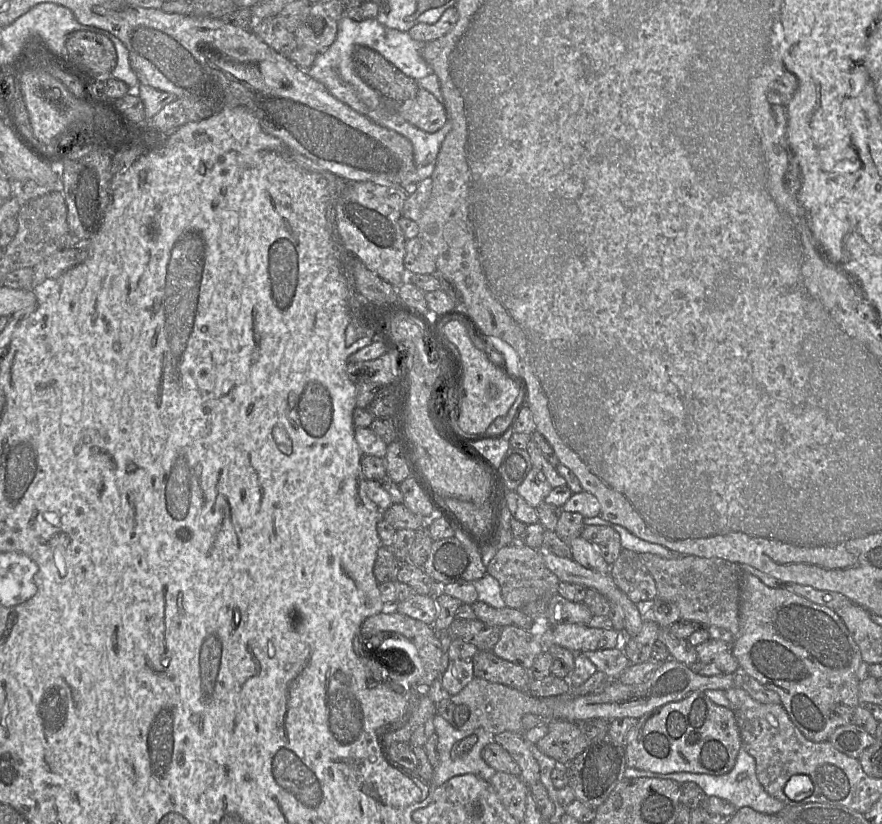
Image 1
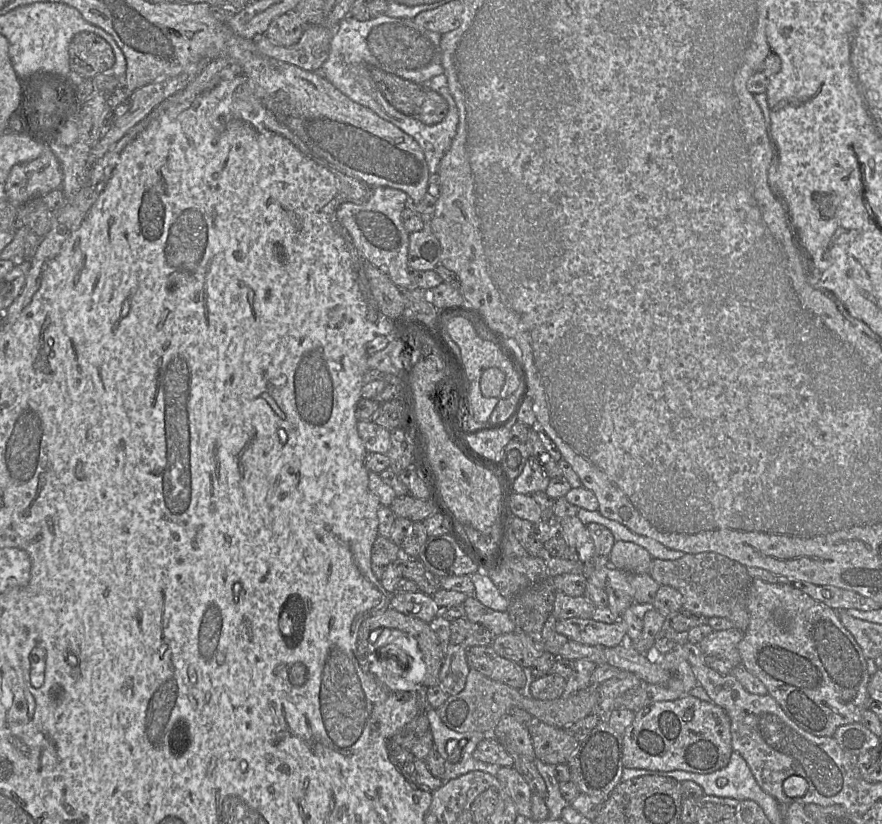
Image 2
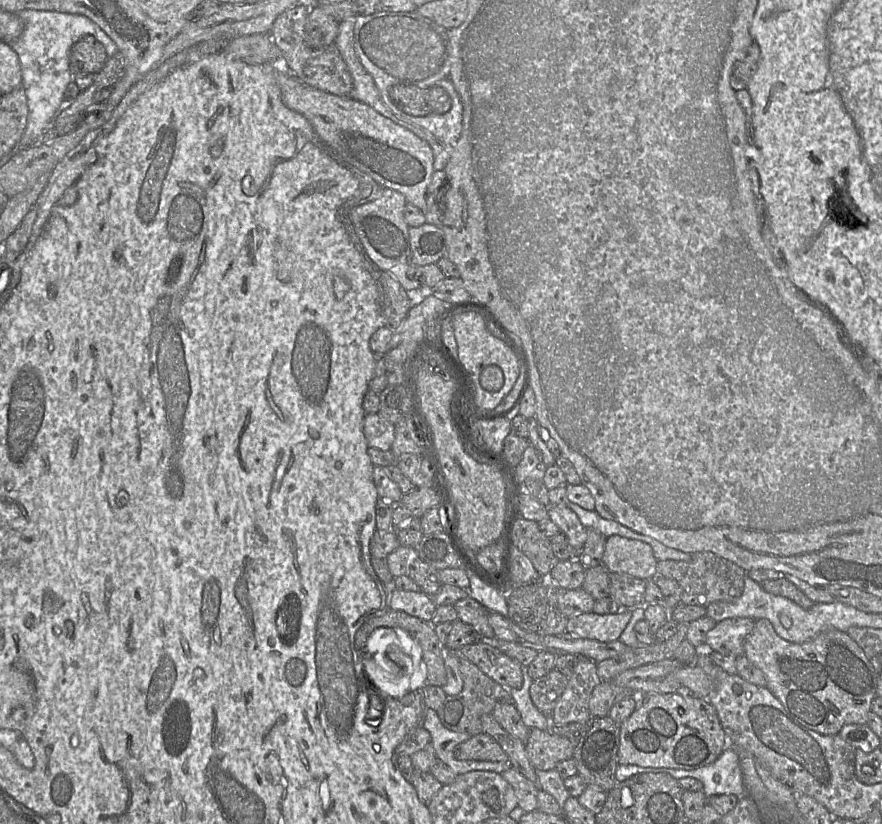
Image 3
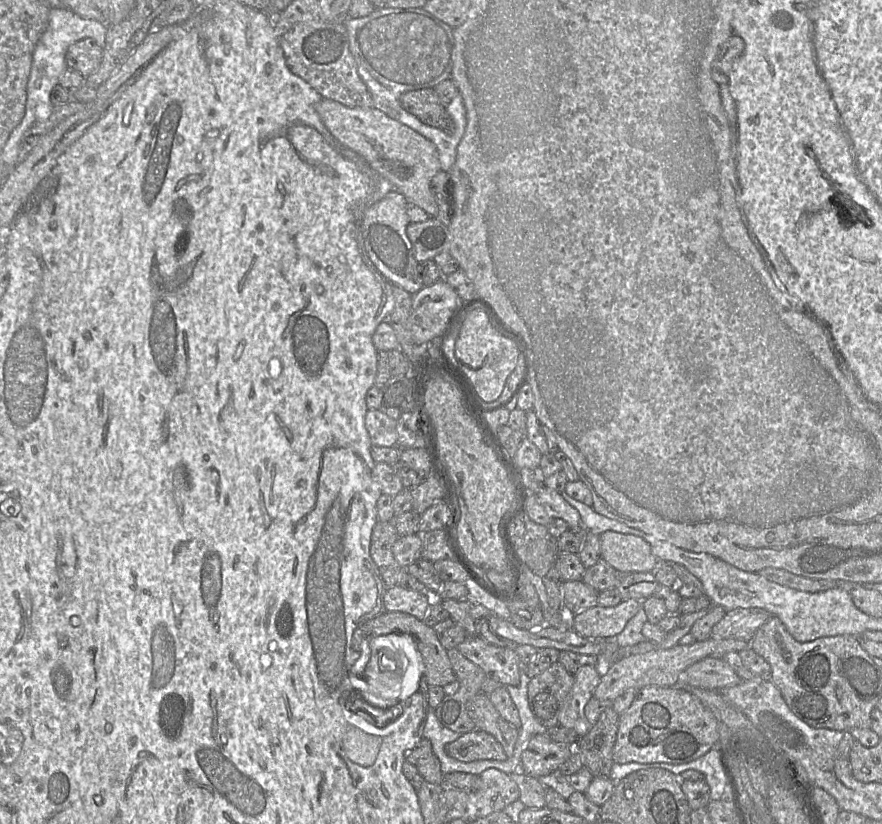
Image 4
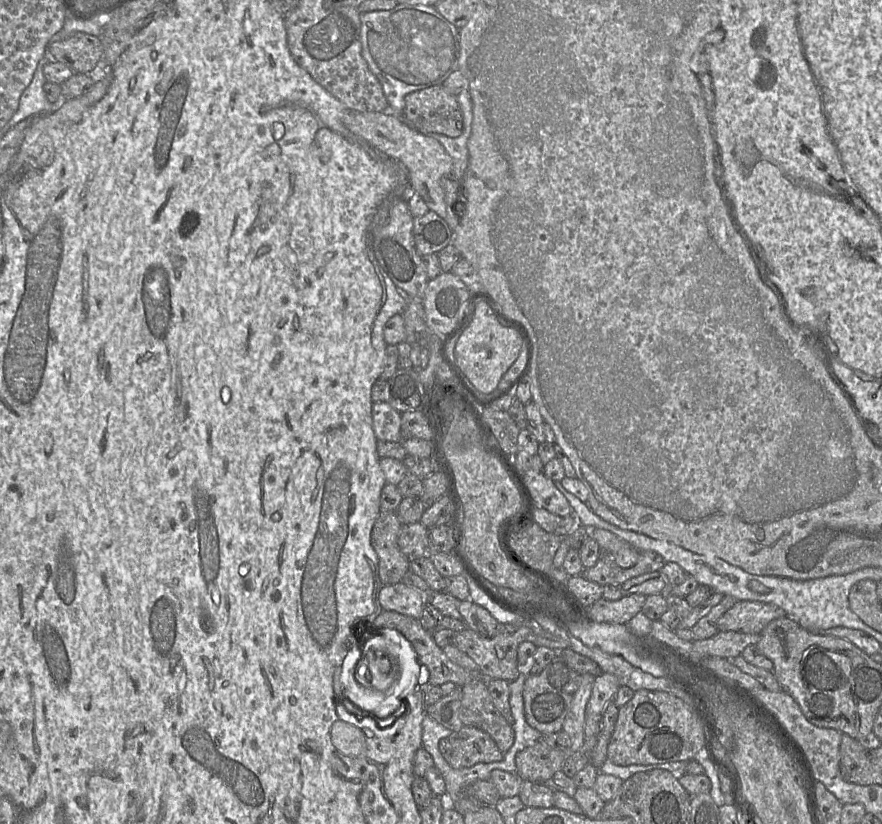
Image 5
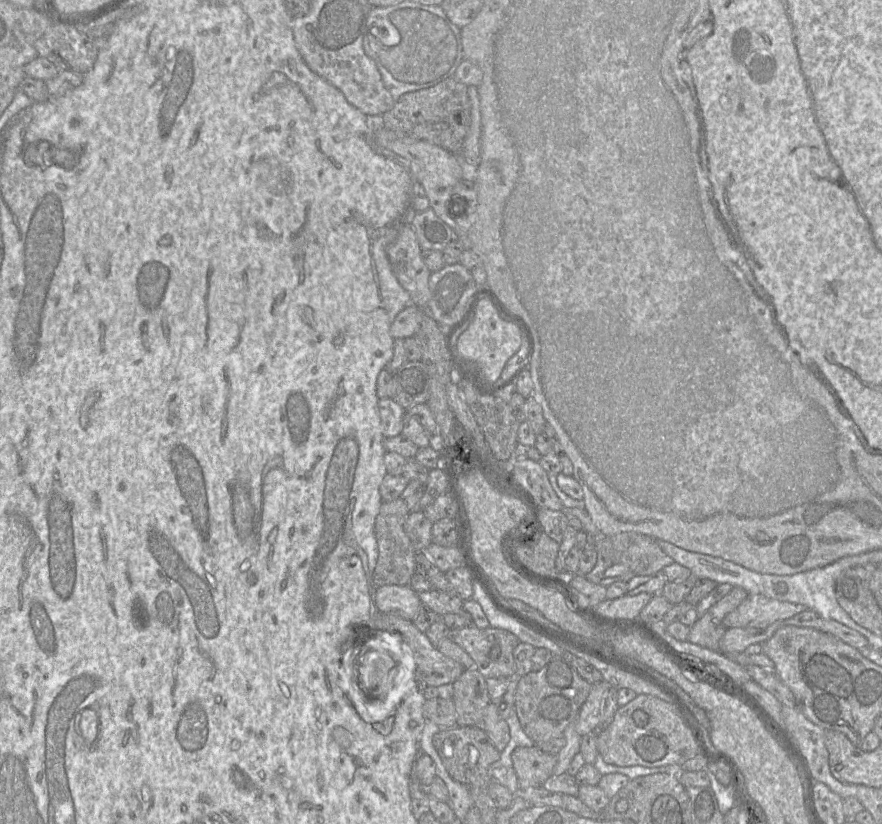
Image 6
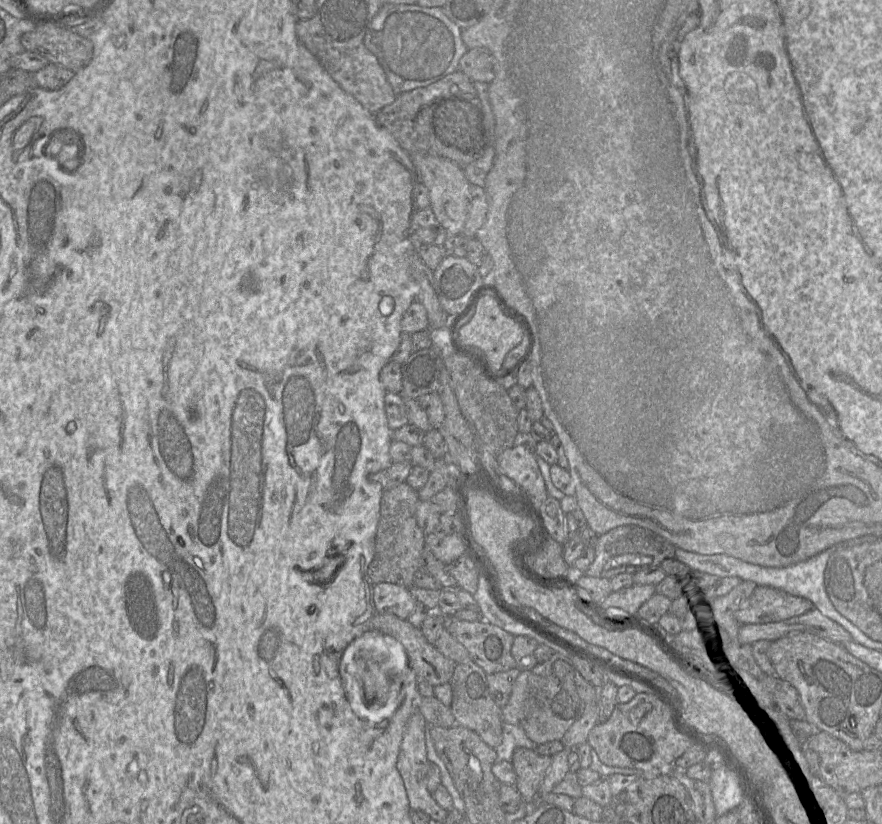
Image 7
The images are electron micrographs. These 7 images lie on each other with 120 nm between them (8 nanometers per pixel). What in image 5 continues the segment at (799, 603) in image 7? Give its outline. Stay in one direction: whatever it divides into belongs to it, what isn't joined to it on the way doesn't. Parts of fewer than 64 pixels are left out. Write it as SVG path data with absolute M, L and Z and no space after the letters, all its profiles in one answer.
M737 601L717 622L719 631L760 634L773 620L786 617L786 612L774 605L758 601Z

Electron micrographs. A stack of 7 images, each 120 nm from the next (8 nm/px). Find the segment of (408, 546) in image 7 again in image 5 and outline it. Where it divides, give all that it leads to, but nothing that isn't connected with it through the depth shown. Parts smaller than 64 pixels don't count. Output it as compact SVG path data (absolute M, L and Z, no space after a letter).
M381 511L371 532L371 544L378 556L378 574L383 585L401 582L410 570L410 561L397 543L401 526L397 512Z

